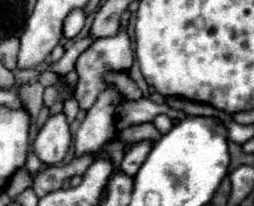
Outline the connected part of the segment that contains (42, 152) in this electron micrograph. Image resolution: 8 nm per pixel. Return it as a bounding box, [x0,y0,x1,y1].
[35,113,71,165]

